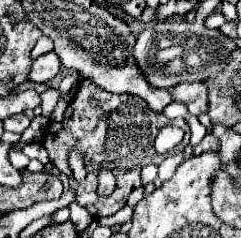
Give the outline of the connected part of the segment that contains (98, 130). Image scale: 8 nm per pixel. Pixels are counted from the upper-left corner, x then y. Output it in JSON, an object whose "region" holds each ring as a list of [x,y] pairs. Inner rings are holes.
{"region":[[[89,78],[81,80],[81,86],[75,94],[75,100],[67,106],[65,110],[65,120],[61,124],[49,124],[43,136],[43,146],[49,152],[49,160],[71,178],[69,166],[67,166],[67,154],[77,148],[83,158],[85,158],[85,168],[87,168],[87,180],[83,182],[73,182],[73,188],[77,190],[77,204],[87,208],[95,218],[99,216],[111,216],[119,208],[125,206],[129,194],[133,188],[141,186],[141,168],[147,164],[159,164],[163,156],[159,156],[153,148],[153,140],[157,132],[167,126],[175,124],[181,130],[185,130],[185,138],[181,142],[181,148],[189,144],[189,126],[185,120],[175,118],[169,120],[163,114],[157,114],[149,110],[147,102],[137,98],[137,96],[117,96],[111,92],[105,92],[103,88],[95,86]],[[95,96],[101,102],[101,108],[93,108],[89,104],[89,98]],[[97,166],[103,166],[111,170],[117,178],[117,188],[109,198],[97,196]]]}

